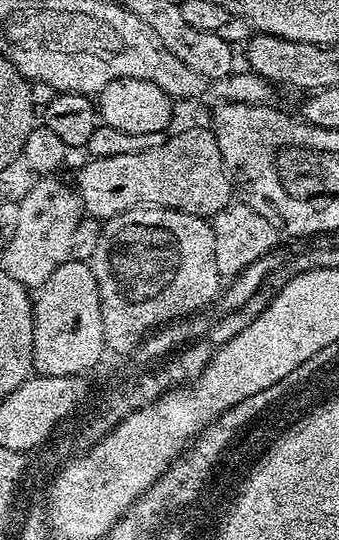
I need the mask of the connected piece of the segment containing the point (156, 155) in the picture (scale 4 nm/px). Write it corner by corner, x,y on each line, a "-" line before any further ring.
191,126
180,134
168,137
157,148
149,148
132,154
109,156
108,158
92,157
91,162
83,166
79,174
77,193
84,211
90,217
100,220
111,218
122,210
130,210
133,206
166,206
169,210
184,210
187,214
195,214
198,218
210,219
221,213
232,201
233,183
221,156
221,148
217,144
214,133
210,129
202,130
199,126

